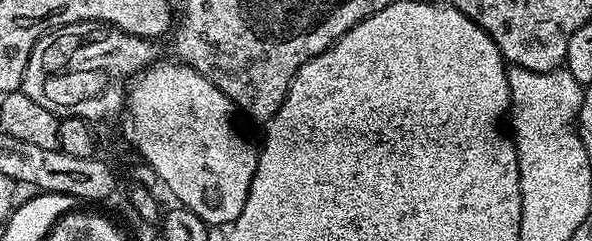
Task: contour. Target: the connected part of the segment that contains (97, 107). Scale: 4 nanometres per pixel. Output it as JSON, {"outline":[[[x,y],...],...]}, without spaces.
{"outline":[[[78,22],[62,26],[54,34],[41,36],[29,56],[29,64],[25,64],[25,76],[21,93],[29,96],[29,100],[37,100],[41,108],[49,108],[59,118],[86,118],[92,124],[98,124],[102,118],[111,118],[120,113],[125,106],[125,87],[129,80],[135,78],[140,71],[156,61],[156,43],[149,38],[138,38],[108,26],[106,22]]]}

